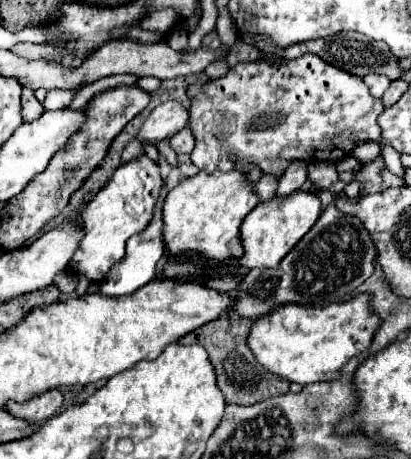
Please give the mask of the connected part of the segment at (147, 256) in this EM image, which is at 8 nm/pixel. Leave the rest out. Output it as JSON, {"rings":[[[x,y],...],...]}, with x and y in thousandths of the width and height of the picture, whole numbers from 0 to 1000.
{"rings":[[[394,407],[389,429],[380,438],[380,460],[370,481],[360,486],[360,495],[345,508],[331,508],[311,521],[307,534],[307,556],[268,586],[263,603],[253,603],[253,612],[243,612],[243,638],[258,647],[292,647],[292,643],[311,643],[326,638],[331,630],[350,625],[360,612],[370,612],[375,590],[380,590],[380,573],[394,564],[399,556],[399,529],[394,529],[394,442],[409,425],[409,412]]]}

